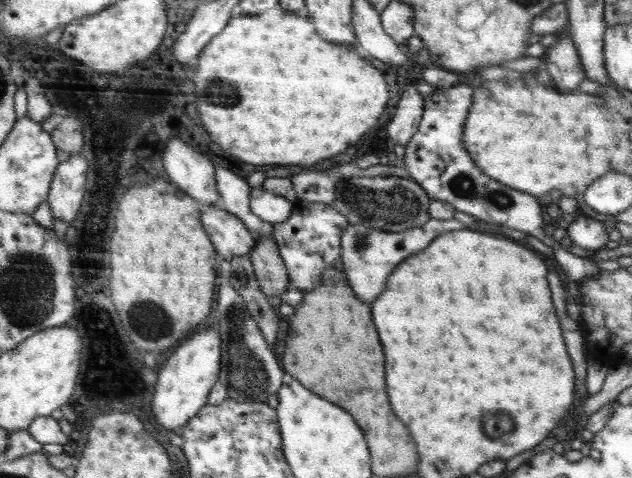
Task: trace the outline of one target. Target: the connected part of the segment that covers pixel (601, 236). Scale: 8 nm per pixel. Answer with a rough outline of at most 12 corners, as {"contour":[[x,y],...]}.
{"contour":[[589,216],[566,228],[573,243],[602,249],[608,229]]}

